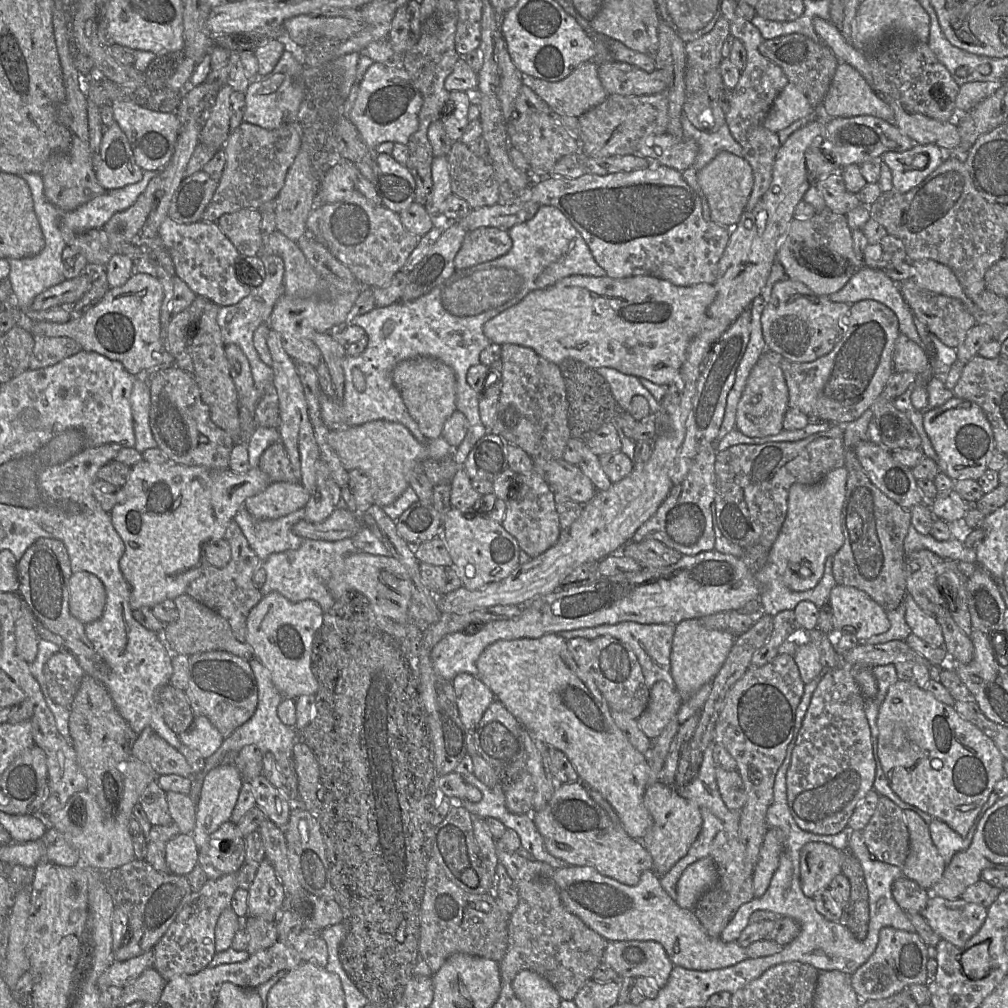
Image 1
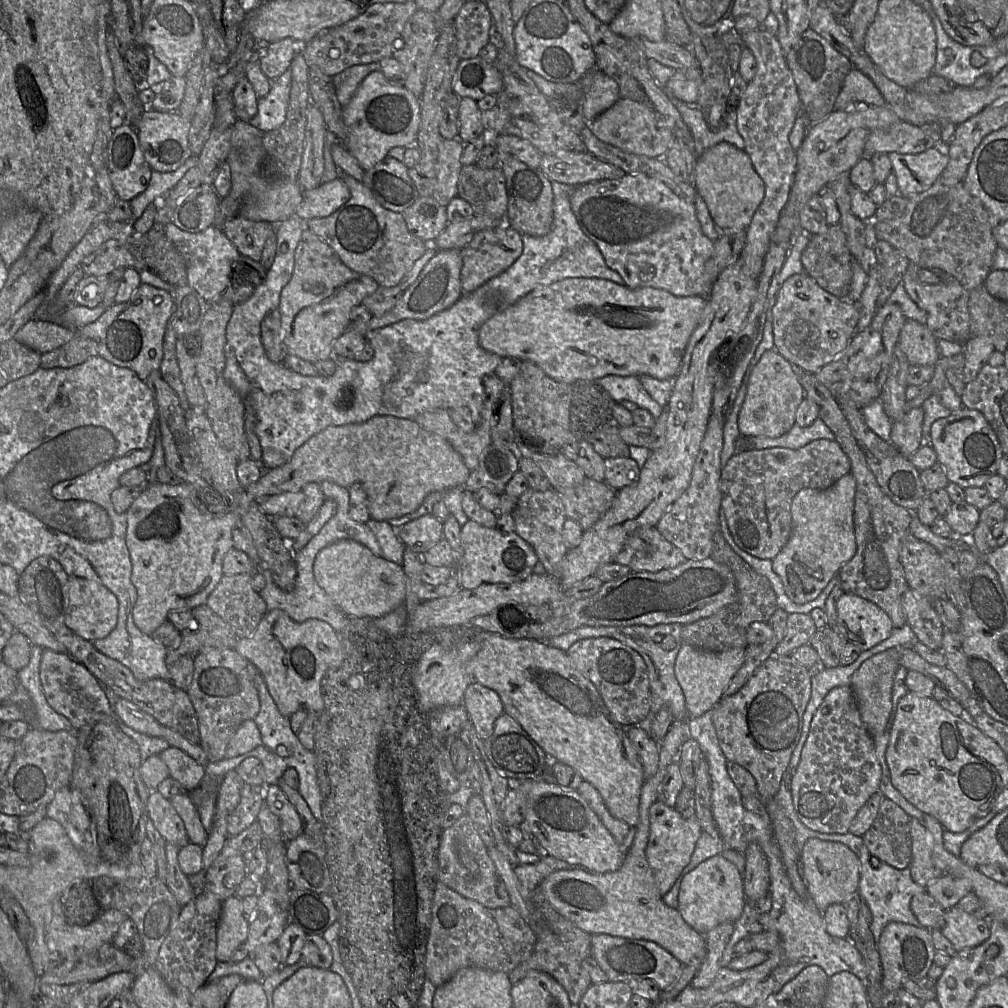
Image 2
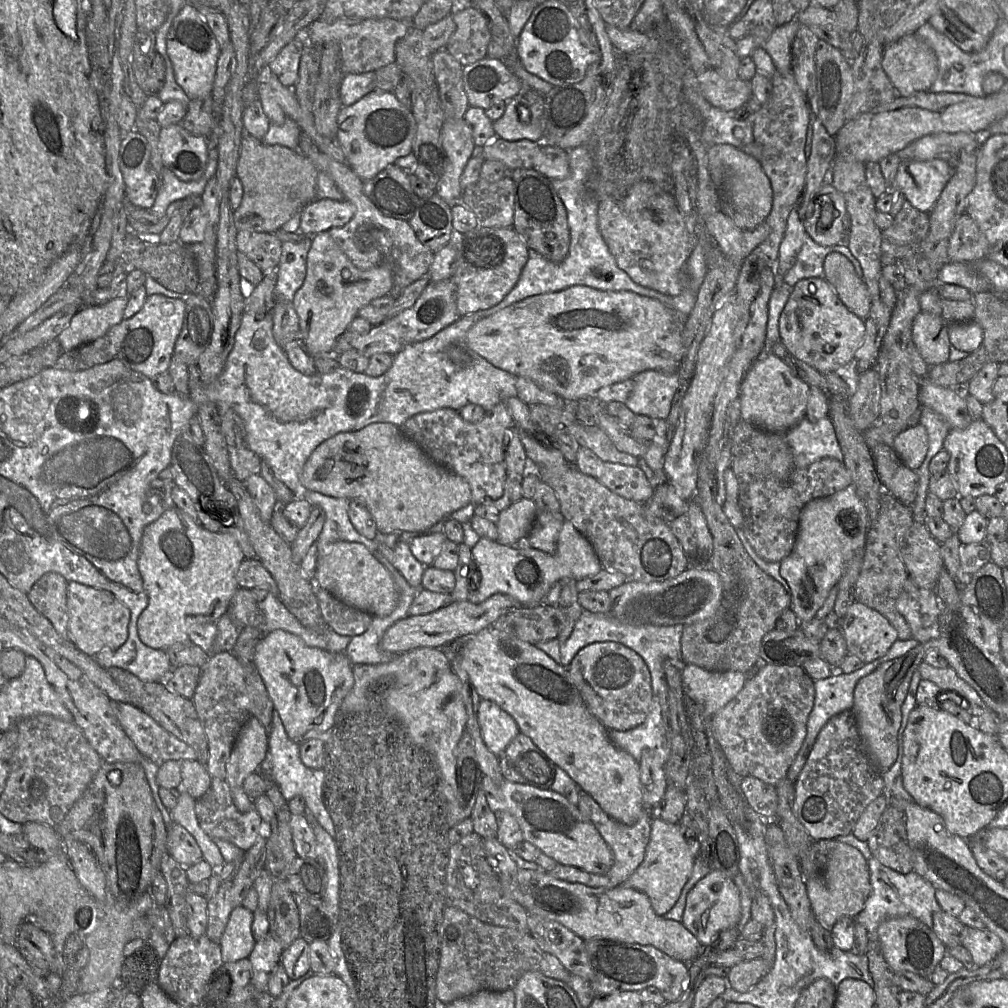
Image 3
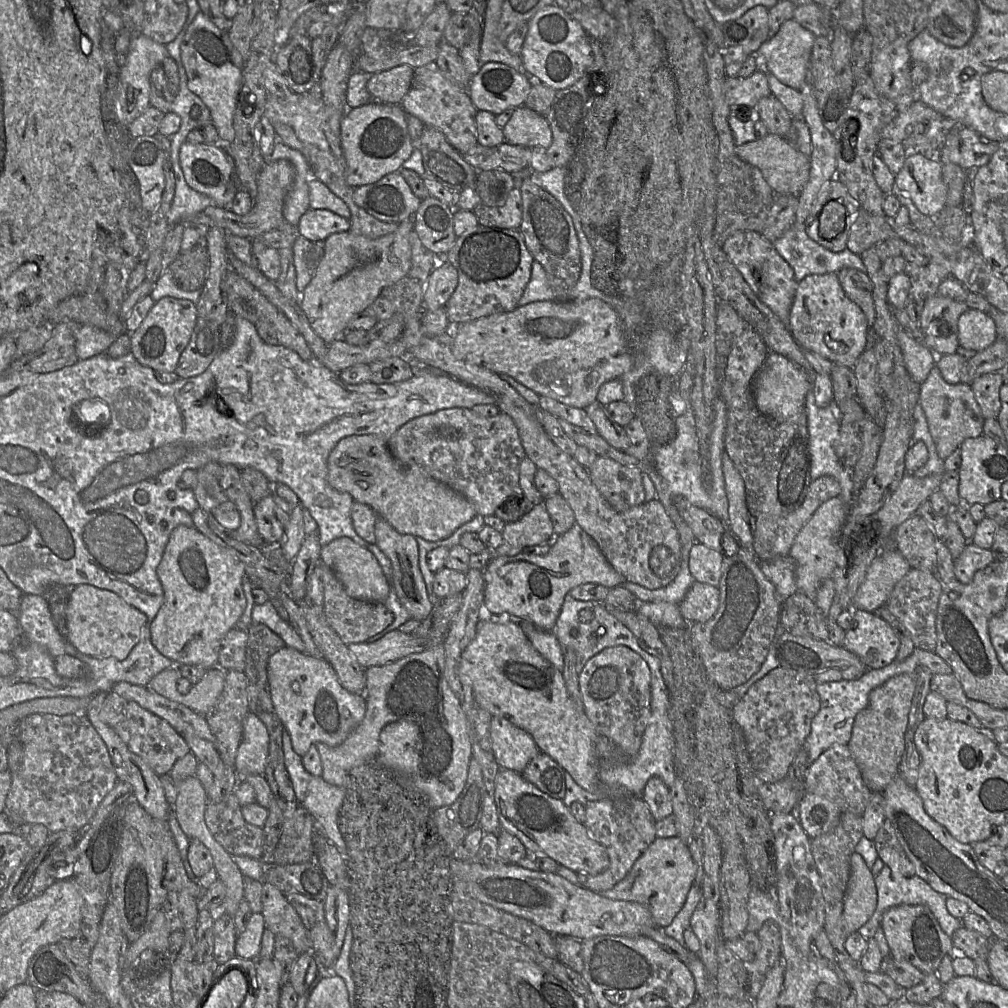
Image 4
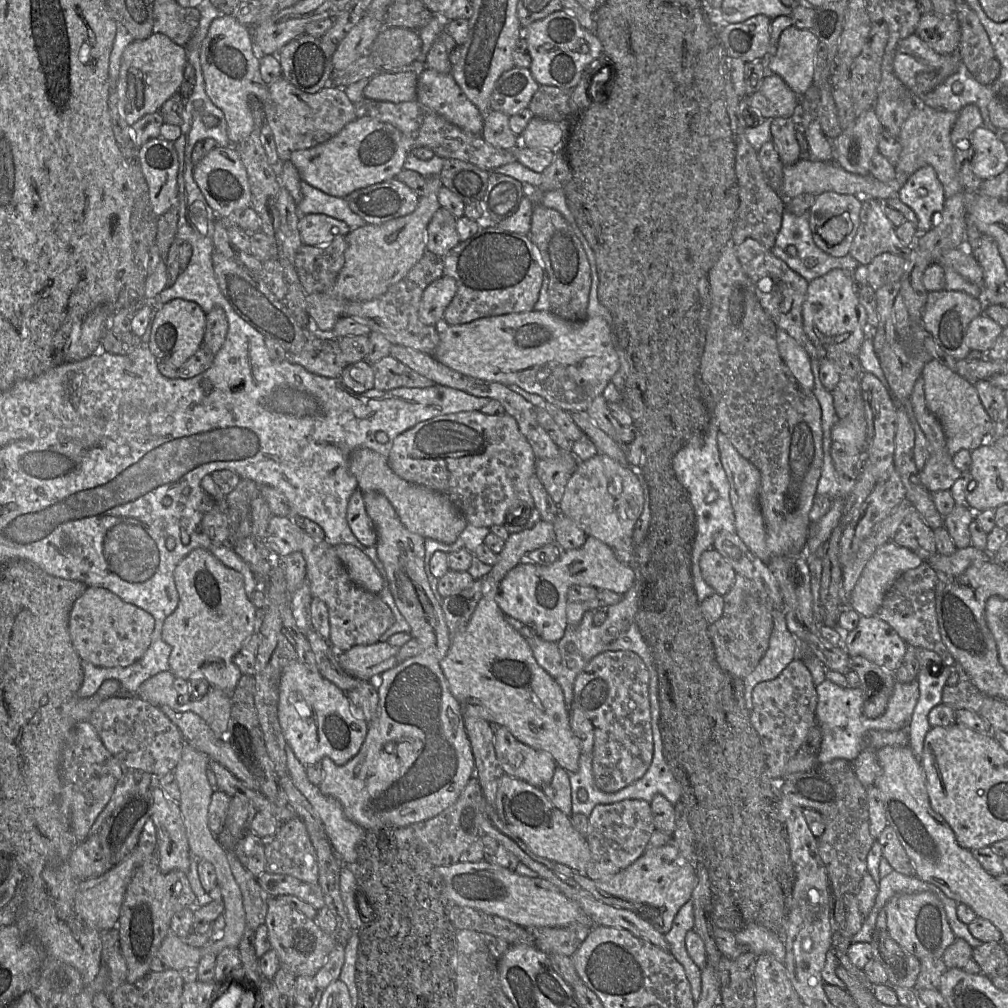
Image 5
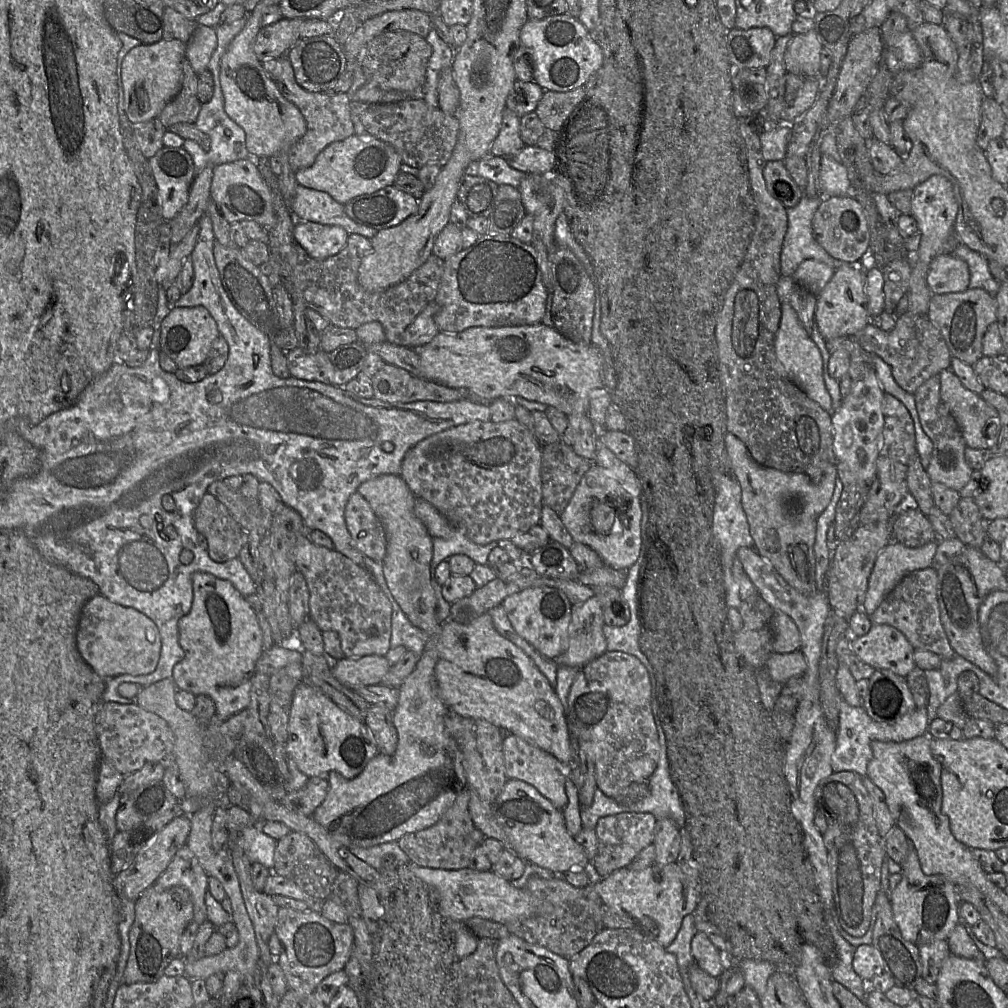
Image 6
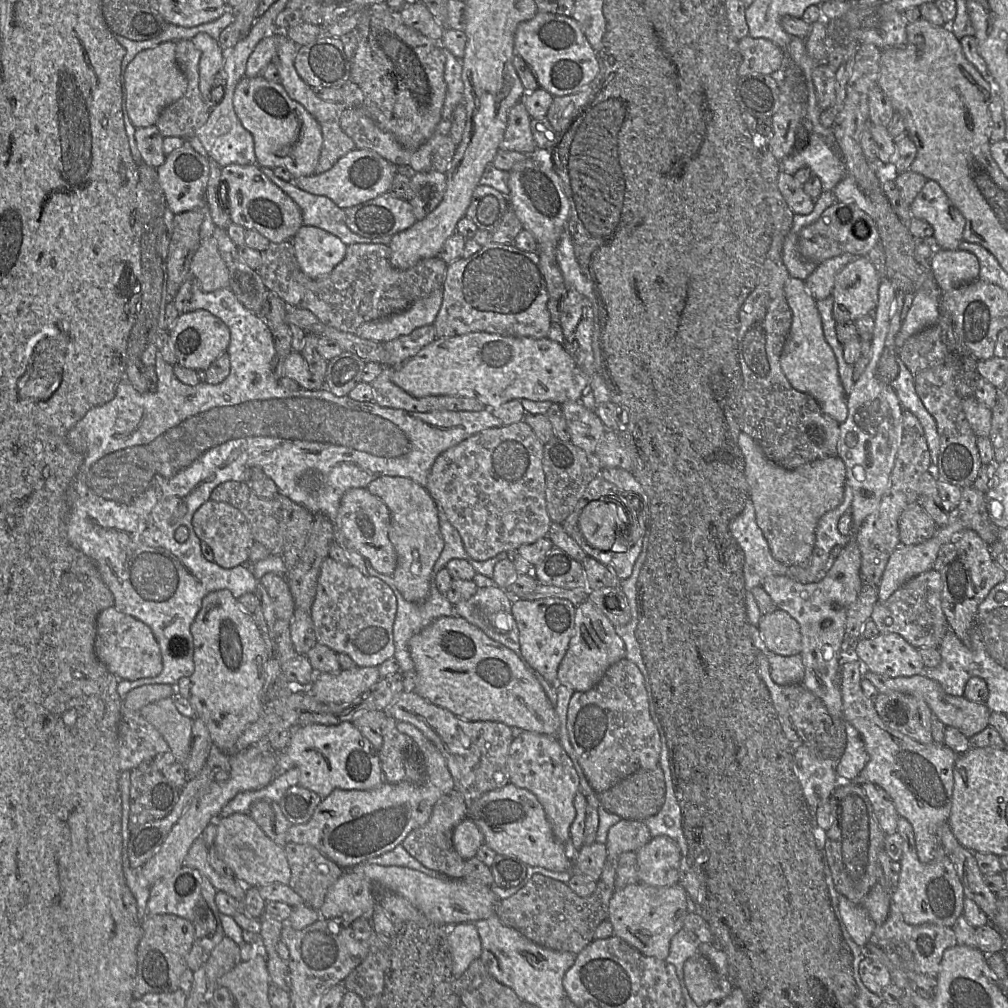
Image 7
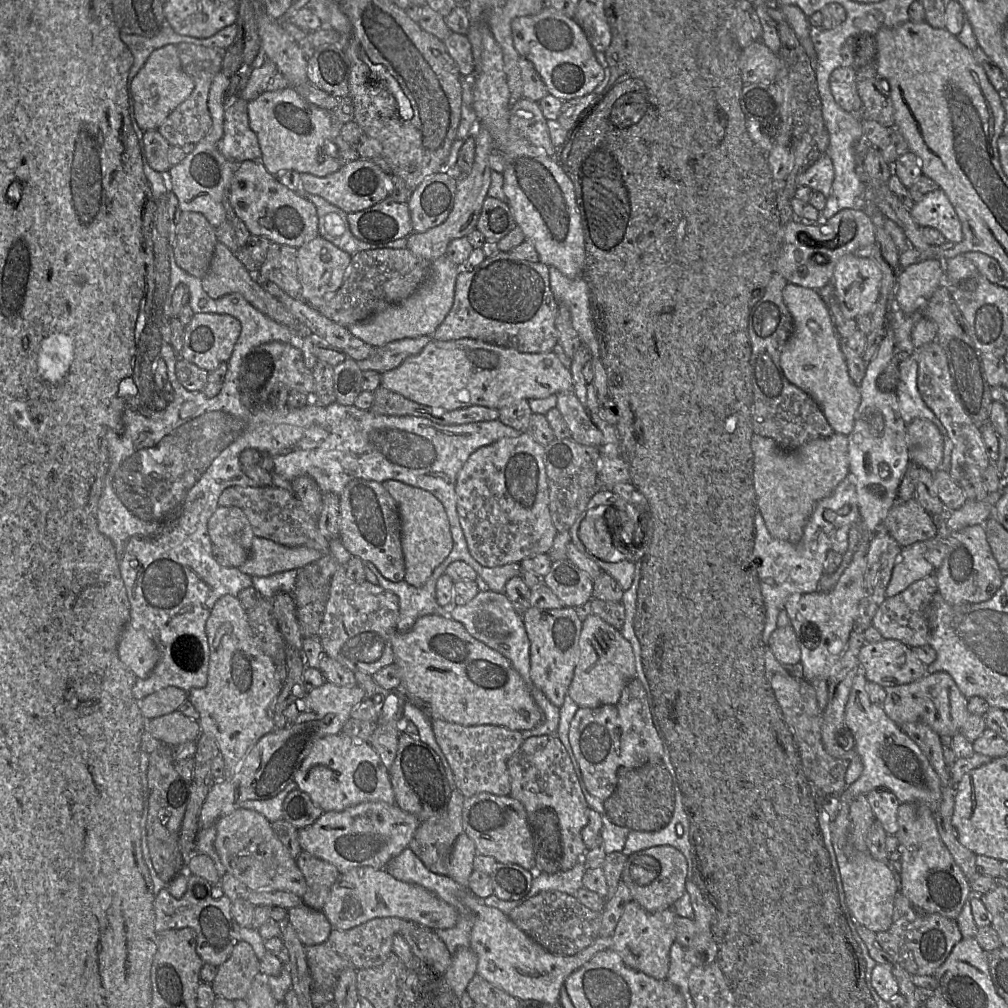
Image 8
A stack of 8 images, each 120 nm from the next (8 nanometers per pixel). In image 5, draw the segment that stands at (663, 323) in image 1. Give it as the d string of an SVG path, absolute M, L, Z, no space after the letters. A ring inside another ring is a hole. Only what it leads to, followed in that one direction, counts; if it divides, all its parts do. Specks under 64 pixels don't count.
M537 310L449 326L440 334L433 357L467 376L517 385L569 413L587 411L620 367L612 328L604 318L588 316L580 322L569 322Z

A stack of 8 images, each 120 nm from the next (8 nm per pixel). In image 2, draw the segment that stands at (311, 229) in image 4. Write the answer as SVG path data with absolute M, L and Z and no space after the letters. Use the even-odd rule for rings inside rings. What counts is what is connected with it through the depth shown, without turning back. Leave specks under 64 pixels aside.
M341 176L321 183L318 187L304 192L304 199L296 215L304 222L313 218L331 215L350 199L350 191Z

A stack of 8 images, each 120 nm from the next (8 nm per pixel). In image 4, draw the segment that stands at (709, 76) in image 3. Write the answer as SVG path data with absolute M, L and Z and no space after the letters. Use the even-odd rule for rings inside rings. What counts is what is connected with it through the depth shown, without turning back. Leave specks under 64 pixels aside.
M758 70L748 78L727 77L723 91L730 106L744 105L754 109L760 99L772 94L766 70Z

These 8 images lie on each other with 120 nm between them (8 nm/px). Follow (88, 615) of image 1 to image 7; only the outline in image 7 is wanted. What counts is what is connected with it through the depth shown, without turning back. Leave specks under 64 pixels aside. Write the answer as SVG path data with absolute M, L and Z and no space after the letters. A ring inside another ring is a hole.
M114 607L103 610L97 617L95 651L99 660L119 680L153 678L163 669L160 647L150 627Z

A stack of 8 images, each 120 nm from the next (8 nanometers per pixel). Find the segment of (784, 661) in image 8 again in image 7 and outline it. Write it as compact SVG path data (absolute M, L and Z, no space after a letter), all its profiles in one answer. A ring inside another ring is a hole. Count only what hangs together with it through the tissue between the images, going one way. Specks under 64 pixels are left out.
M777 608L772 613L764 614L757 627L771 652L781 656L800 653L802 647L800 627L787 612Z

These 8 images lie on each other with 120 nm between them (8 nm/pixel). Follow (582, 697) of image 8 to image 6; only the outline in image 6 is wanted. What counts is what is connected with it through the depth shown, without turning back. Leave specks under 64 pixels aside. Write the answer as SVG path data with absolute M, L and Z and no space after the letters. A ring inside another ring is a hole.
M594 595L574 604L568 627L568 646L555 661L557 665L581 668L607 651L603 634L603 613L599 599Z

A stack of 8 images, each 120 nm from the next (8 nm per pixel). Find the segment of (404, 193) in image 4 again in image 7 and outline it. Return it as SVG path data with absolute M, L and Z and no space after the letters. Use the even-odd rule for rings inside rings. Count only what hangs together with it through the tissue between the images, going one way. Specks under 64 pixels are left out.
M391 191L344 210L349 229L363 237L393 236L410 228L417 221L410 202L395 197Z

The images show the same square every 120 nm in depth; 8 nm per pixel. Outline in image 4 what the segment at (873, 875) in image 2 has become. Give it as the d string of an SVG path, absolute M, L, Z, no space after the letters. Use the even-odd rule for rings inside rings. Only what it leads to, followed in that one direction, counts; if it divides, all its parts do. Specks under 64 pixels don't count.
M885 865L874 879L877 889L877 905L870 919L857 930L860 935L866 940L874 937L877 928L881 924L884 912L891 907L899 905L927 906L935 916L941 929L948 936L951 936L959 927L962 926L961 920L953 917L948 912L945 904L947 896L935 891L926 881L924 881L917 875L914 875L912 877L904 877L899 872L893 871L887 865Z

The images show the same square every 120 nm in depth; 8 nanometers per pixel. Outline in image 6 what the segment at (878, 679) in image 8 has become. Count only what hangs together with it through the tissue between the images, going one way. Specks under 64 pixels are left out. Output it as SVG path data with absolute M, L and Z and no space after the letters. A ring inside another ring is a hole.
M873 624L870 631L860 637L851 637L850 647L855 656L875 670L886 669L906 677L915 667L914 647L898 629L885 624Z

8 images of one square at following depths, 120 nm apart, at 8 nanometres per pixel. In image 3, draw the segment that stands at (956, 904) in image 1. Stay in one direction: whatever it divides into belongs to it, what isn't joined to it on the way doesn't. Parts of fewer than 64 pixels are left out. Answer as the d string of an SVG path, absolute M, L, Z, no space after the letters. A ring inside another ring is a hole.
M966 927L961 946L970 953L977 967L982 967L991 962L1003 950L1001 939L986 928Z

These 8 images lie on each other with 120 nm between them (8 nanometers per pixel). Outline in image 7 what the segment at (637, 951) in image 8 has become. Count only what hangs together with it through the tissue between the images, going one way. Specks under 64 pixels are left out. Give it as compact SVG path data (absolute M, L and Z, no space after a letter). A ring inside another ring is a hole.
M641 882L616 889L609 903L608 921L612 924L613 934L637 949L647 957L666 960L672 938L683 928L684 920L689 914L690 898L681 883L672 886L651 886Z

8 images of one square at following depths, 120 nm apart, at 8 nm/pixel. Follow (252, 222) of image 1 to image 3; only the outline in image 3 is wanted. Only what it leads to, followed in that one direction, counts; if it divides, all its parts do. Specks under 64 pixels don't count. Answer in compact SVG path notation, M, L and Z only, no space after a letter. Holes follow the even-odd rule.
M238 230L236 244L238 251L254 261L263 273L279 265L282 242L274 233Z

